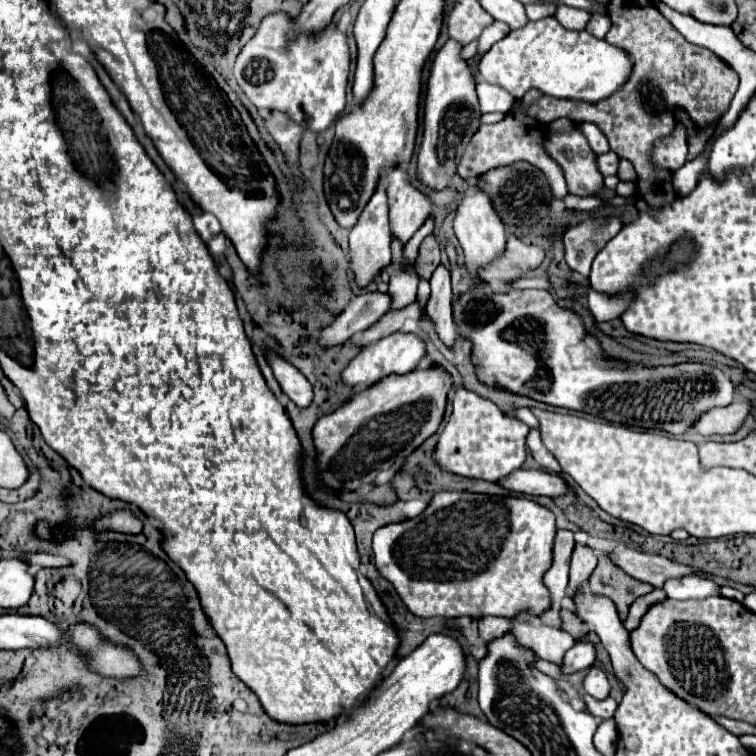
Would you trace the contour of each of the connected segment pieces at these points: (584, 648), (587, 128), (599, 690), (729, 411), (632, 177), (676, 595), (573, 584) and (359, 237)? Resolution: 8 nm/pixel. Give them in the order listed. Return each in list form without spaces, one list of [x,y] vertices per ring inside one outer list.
[[[581,640],[567,652],[561,670],[565,674],[571,674],[571,672],[577,672],[577,670],[589,668],[591,662],[595,662],[595,646],[589,640]]]
[[[583,122],[583,124],[579,124],[579,130],[583,130],[583,136],[587,138],[587,142],[589,142],[589,146],[593,148],[595,154],[605,154],[605,152],[609,152],[609,142],[607,142],[605,134],[603,134],[595,124]]]
[[[593,664],[585,676],[585,682],[583,682],[583,690],[585,694],[591,694],[595,698],[607,698],[609,696],[609,680],[603,672],[603,668],[599,668],[597,664]]]
[[[743,398],[735,400],[727,408],[713,408],[699,418],[699,422],[695,424],[695,432],[703,434],[703,436],[731,434],[741,426],[741,422],[745,420],[749,410],[751,410],[751,404],[749,404],[749,400],[743,400]]]
[[[621,160],[617,176],[619,176],[619,180],[623,180],[623,182],[637,182],[637,178],[639,178],[637,172],[635,172],[635,168],[633,168],[633,164],[631,164],[629,160]]]
[[[685,576],[665,582],[667,598],[675,600],[703,600],[709,596],[721,596],[721,586],[709,578]]]
[[[575,544],[575,550],[571,554],[571,574],[569,574],[567,596],[573,596],[583,586],[583,582],[589,578],[595,566],[597,566],[595,550],[583,544]]]
[[[385,174],[379,176],[379,186],[375,188],[375,194],[363,208],[363,214],[359,216],[359,222],[351,228],[349,234],[349,252],[351,252],[351,266],[357,278],[357,286],[367,286],[379,270],[387,268],[391,262],[391,228],[387,218],[387,190],[385,190]]]

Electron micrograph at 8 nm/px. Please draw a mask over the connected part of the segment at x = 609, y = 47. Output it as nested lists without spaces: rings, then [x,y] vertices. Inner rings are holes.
[[[553,16],[527,22],[523,28],[509,32],[479,62],[479,78],[489,84],[499,84],[513,98],[521,98],[529,88],[537,88],[555,98],[599,102],[615,94],[629,76],[631,60],[625,50],[585,30],[567,30]]]

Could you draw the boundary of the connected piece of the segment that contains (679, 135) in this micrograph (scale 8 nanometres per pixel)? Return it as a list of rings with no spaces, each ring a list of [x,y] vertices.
[[[679,124],[669,138],[655,144],[653,164],[663,166],[667,170],[677,170],[679,166],[685,164],[685,160],[687,160],[687,134],[685,128]]]

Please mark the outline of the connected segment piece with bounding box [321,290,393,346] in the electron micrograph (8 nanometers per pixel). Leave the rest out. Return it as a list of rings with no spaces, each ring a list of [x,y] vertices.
[[[375,290],[375,292],[359,294],[347,304],[347,308],[335,318],[335,322],[325,328],[321,336],[321,344],[323,346],[341,344],[353,338],[353,334],[367,330],[391,308],[391,302],[393,298],[389,292]]]

